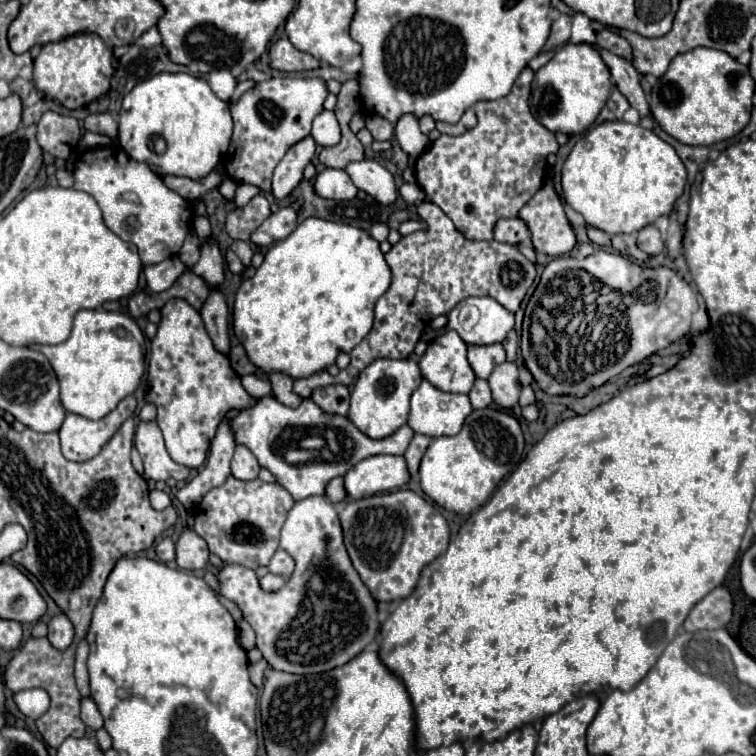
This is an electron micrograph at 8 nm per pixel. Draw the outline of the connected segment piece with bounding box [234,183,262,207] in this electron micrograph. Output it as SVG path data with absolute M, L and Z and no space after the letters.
M244 183L244 185L240 185L240 187L236 189L236 199L234 199L234 203L236 203L238 207L244 207L252 197L256 197L256 193L262 193L262 189L256 189L256 185Z

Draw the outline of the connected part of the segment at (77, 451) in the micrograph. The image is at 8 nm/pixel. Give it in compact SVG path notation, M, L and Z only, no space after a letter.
M130 395L118 403L118 407L106 417L92 421L82 415L68 413L60 427L62 453L68 461L88 461L100 453L100 449L112 439L120 425L134 415L136 399Z

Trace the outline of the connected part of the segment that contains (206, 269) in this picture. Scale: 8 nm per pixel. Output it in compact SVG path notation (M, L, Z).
M208 239L200 247L200 261L194 265L194 273L200 275L210 287L220 287L224 281L224 257L216 239Z

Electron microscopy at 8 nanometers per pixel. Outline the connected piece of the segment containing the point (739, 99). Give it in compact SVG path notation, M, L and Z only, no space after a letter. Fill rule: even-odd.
M696 47L688 53L678 55L670 69L660 77L660 81L652 87L650 93L650 109L656 123L674 139L678 139L684 145L714 145L724 139L734 137L740 133L746 123L750 121L752 111L752 95L754 95L754 81L748 73L746 65L740 65L736 59L732 59L724 51Z

